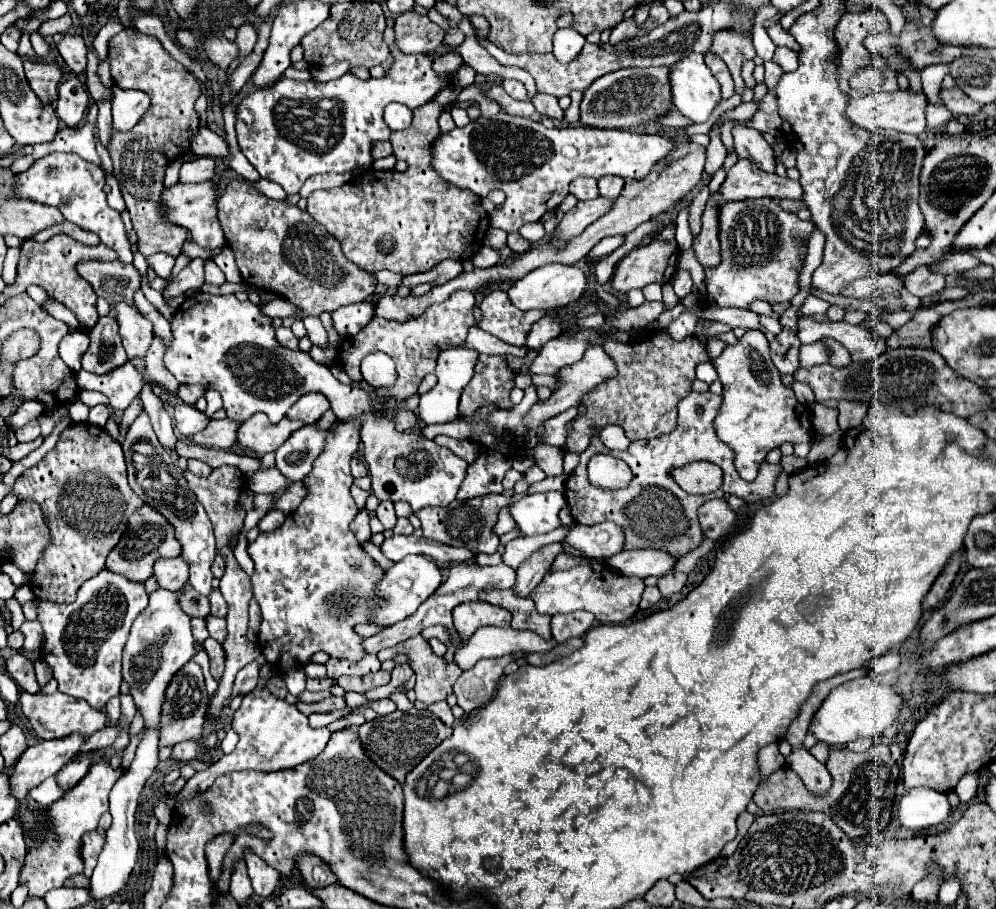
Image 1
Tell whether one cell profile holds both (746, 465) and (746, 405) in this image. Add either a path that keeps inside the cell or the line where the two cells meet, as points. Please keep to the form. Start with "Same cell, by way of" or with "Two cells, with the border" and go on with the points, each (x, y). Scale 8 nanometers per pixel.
Same cell, by way of (747, 462), (730, 427)

